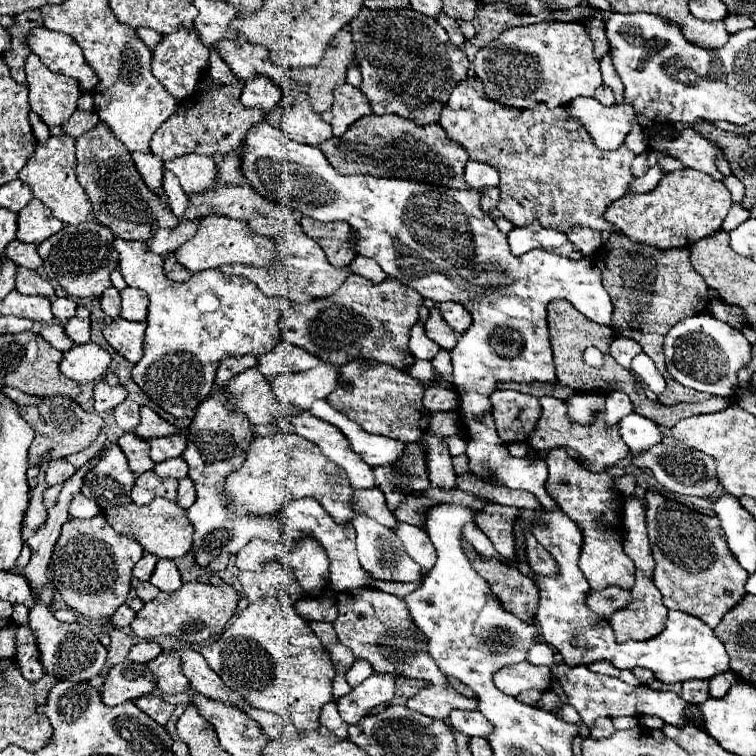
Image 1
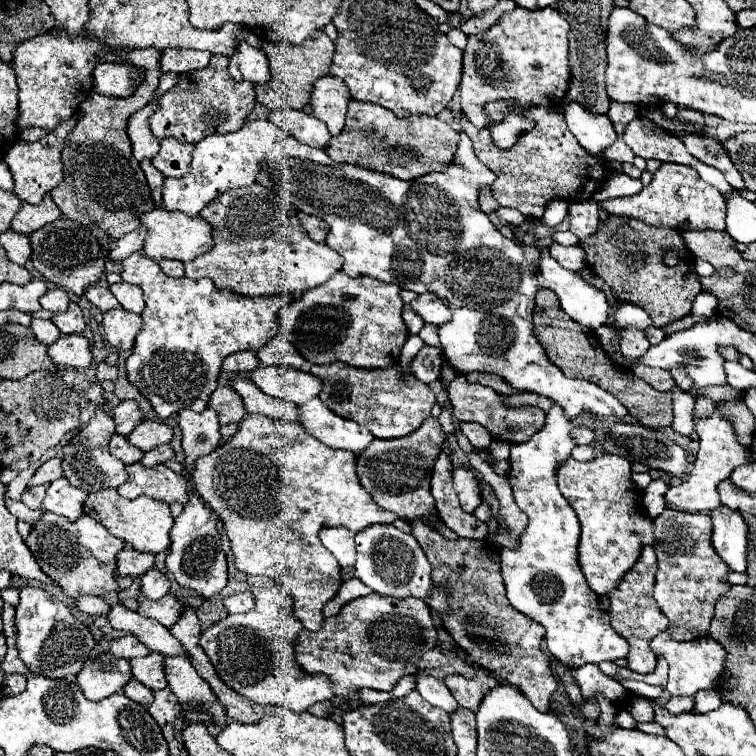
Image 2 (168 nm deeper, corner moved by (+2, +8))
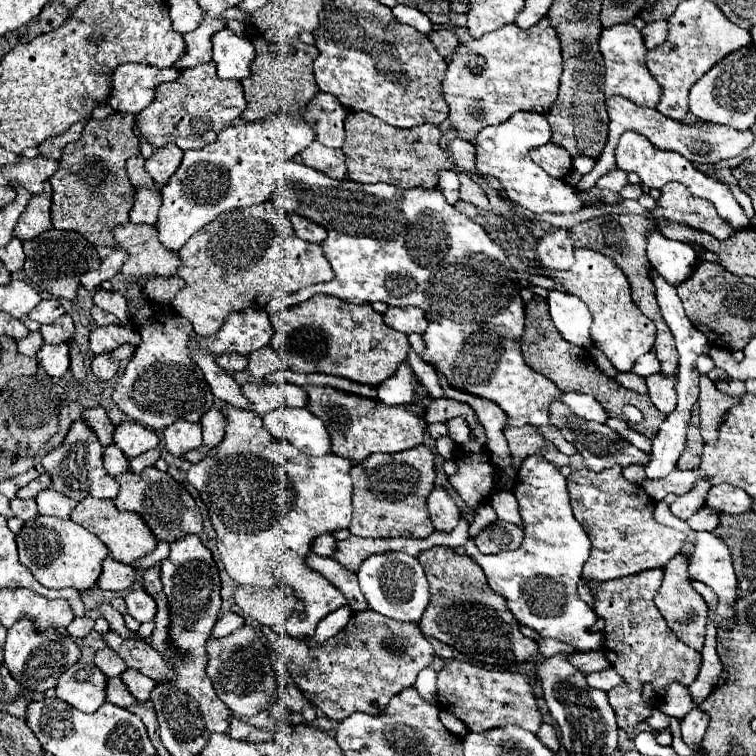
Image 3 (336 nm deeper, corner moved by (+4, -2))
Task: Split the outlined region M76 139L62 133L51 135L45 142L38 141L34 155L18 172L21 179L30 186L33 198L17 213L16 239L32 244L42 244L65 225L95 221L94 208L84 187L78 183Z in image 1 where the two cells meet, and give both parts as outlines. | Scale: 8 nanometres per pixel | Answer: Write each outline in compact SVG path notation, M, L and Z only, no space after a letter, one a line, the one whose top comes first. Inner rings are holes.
M62 133L51 135L45 142L38 141L34 155L18 172L21 179L30 186L34 199L40 200L50 208L54 218L64 225L73 225L95 221L94 208L84 187L78 183L75 165L77 165L76 139Z
M33 197L30 203L17 213L16 239L39 245L60 232L64 226L60 220L54 218L50 208Z

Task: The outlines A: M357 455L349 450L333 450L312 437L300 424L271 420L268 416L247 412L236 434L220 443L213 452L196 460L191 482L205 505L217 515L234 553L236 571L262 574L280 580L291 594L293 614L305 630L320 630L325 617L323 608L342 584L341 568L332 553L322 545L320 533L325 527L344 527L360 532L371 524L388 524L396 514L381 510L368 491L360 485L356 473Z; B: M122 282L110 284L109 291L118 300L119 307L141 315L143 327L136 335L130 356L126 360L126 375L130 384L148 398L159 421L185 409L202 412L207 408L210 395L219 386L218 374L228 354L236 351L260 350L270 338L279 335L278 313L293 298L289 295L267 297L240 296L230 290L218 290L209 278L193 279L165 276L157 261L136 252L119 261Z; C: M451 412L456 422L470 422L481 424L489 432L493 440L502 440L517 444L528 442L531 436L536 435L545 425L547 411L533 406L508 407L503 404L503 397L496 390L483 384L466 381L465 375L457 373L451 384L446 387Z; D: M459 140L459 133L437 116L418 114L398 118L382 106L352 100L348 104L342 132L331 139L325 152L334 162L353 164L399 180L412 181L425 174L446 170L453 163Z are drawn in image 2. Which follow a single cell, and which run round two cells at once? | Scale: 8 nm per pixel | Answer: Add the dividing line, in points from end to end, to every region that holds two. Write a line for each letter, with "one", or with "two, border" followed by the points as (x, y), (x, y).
A: one
B: two, border (122, 281), (134, 283), (142, 292), (144, 307), (141, 314)
C: one
D: one

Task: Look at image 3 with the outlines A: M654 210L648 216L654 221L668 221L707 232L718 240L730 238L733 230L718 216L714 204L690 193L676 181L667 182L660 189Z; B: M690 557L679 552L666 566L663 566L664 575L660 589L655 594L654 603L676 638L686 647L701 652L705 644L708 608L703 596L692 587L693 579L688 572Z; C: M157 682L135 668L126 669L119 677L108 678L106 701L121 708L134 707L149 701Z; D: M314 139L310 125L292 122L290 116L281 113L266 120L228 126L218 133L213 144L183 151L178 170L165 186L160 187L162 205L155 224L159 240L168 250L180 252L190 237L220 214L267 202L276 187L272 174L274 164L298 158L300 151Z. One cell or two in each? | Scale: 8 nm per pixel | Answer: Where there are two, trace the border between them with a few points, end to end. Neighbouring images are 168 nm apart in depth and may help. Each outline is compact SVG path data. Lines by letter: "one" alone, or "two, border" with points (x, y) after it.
A: one
B: one
C: two, border (119, 676), (127, 690), (139, 702)
D: one

